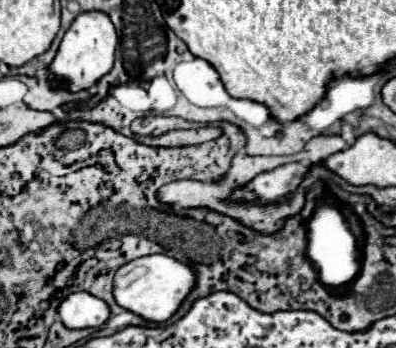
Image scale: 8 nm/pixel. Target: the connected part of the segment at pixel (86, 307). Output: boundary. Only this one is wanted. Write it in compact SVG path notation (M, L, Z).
M86 291L70 293L58 307L58 317L68 329L100 327L106 323L108 315L110 315L108 303Z

